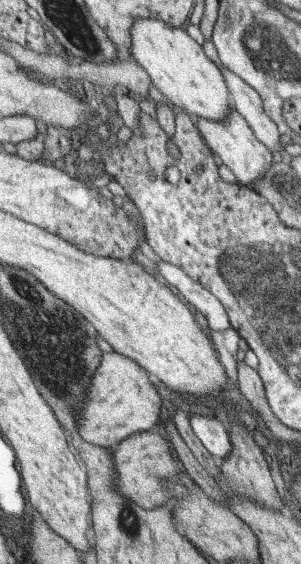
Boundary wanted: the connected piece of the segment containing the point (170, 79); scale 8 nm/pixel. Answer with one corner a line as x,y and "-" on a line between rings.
140,19
132,27
133,59
140,63
158,91
194,118
224,121
230,115
232,99
221,68
216,66
186,29
158,19

